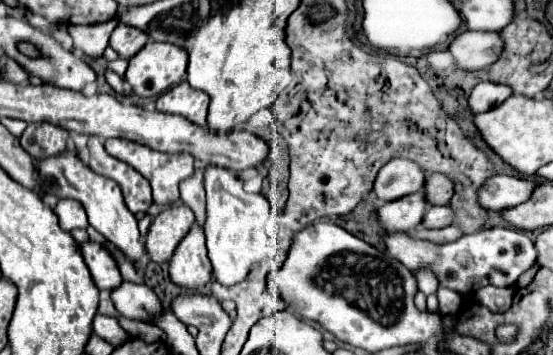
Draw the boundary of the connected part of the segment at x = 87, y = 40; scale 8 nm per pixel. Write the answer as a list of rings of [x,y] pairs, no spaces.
[[[114,18],[104,23],[92,24],[90,27],[68,25],[68,33],[74,39],[74,51],[98,59],[107,48],[110,35],[117,25],[118,22]]]

